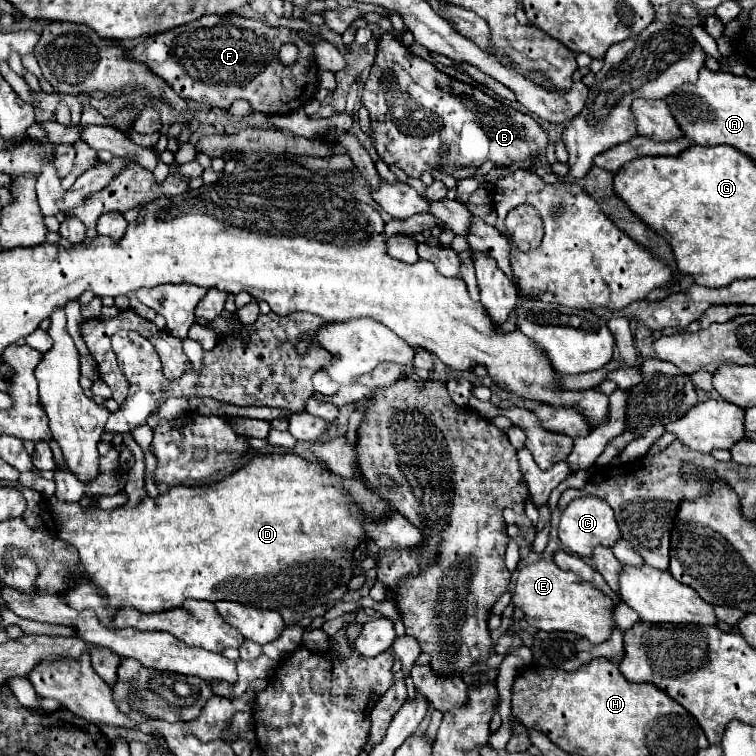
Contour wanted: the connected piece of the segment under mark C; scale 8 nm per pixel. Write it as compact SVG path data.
M579 497L569 503L569 507L561 513L561 523L559 523L559 539L565 545L567 551L581 555L581 557L591 557L593 549L597 545L611 547L615 541L619 541L621 533L617 527L617 521L613 517L613 509L597 497Z

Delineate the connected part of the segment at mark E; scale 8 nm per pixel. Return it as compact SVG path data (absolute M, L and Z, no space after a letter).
M537 561L519 569L513 603L523 609L527 623L541 631L551 631L547 627L563 627L559 631L571 631L587 637L591 643L603 643L611 637L615 629L615 605L611 597L605 595L601 589L595 589L595 585L583 581L575 573L559 569L553 561Z

